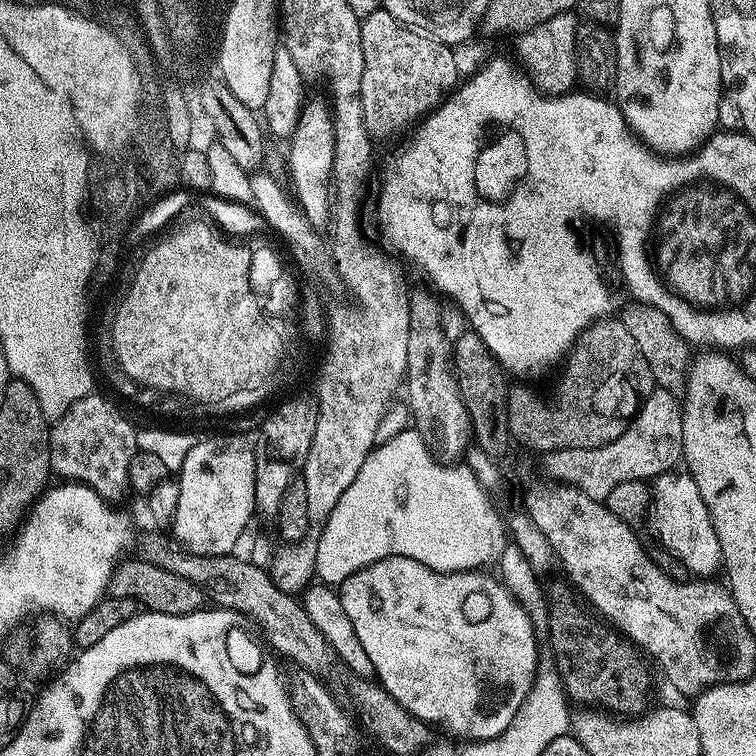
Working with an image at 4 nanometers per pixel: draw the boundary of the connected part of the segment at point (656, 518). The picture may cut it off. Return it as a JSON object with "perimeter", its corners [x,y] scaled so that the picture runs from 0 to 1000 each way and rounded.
{"perimeter":[[[880,627],[869,630],[861,647],[860,689],[868,697],[868,709],[873,720],[884,730],[890,730],[921,765],[942,765],[955,751],[950,706],[944,706],[944,696],[939,680],[934,675],[934,664],[929,664],[929,653],[923,653],[923,643],[909,627]]]}

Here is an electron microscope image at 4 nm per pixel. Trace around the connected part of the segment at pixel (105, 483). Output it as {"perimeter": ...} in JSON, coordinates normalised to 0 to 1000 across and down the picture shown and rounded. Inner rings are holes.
{"perimeter":[[[110,529],[90,550],[82,548],[82,553],[67,562],[66,570],[66,611],[75,631],[79,628],[86,636],[115,640],[144,664],[155,664],[163,659],[164,649],[171,649],[175,571],[148,540],[143,540],[142,529]]]}

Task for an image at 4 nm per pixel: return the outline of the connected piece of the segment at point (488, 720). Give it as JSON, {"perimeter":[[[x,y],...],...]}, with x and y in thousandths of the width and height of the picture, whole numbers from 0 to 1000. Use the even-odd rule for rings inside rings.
{"perimeter":[[[519,735],[508,737],[503,742],[497,742],[493,746],[485,747],[484,750],[472,754],[471,758],[463,759],[460,765],[455,769],[454,772],[448,774],[447,782],[450,784],[450,795],[452,802],[458,807],[458,812],[463,817],[463,823],[468,828],[468,836],[474,839],[474,849],[479,849],[479,857],[484,865],[491,885],[497,886],[497,896],[501,899],[501,903],[513,914],[516,919],[528,931],[530,931],[534,938],[538,939],[545,947],[549,947],[553,952],[560,952],[562,958],[567,960],[575,960],[575,958],[585,958],[590,963],[595,963],[603,972],[610,974],[610,980],[632,980],[632,979],[647,979],[653,976],[659,971],[664,971],[669,966],[669,960],[675,960],[675,955],[685,944],[685,939],[690,934],[690,929],[696,929],[696,918],[701,918],[704,911],[704,905],[709,901],[709,880],[712,877],[712,861],[709,862],[709,836],[710,832],[706,829],[704,820],[690,807],[690,802],[685,798],[681,788],[677,788],[672,784],[671,778],[667,776],[665,771],[655,761],[651,762],[639,762],[640,757],[635,754],[626,755],[612,755],[612,757],[593,757],[593,758],[579,758],[573,757],[566,753],[558,743],[549,742],[548,738],[534,737],[534,735]]]}

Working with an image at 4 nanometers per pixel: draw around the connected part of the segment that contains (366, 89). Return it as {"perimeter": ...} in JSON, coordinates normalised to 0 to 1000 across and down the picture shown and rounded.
{"perimeter":[[[493,11],[493,16],[476,29],[481,83],[479,146],[488,176],[504,175],[508,180],[519,180],[540,168],[544,171],[567,148],[575,148],[577,142],[586,138],[604,115],[610,104],[608,90],[598,70],[602,67],[594,60],[526,29],[526,24],[509,11]]]}

